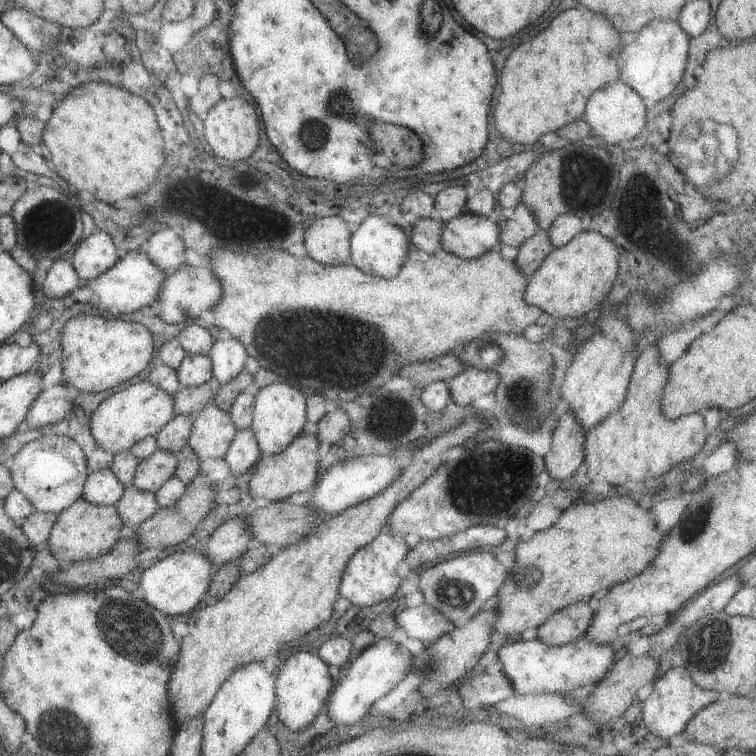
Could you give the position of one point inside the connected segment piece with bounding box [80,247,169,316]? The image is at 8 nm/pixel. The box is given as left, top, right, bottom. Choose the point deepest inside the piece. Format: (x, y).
(132, 282)

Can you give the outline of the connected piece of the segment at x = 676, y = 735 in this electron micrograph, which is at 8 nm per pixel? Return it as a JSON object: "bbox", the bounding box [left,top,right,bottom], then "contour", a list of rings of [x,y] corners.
{"bbox":[640,667,722,742],"contour":[[[671,667],[655,682],[652,682],[651,693],[640,702],[641,721],[653,736],[675,742],[679,740],[683,728],[697,714],[697,711],[720,697],[722,696],[718,692],[695,686],[685,668]]]}

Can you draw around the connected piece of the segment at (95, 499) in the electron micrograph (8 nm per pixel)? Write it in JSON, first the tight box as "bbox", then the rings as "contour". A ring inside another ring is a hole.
{"bbox":[80,469,124,506],"contour":[[[103,469],[87,475],[80,497],[91,504],[114,506],[124,490],[123,484],[115,478],[110,469]]]}

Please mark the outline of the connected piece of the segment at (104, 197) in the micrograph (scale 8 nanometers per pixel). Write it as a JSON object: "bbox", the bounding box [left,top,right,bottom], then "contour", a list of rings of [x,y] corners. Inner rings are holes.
{"bbox":[12,82,163,205],"contour":[[[85,82],[63,96],[59,104],[52,106],[51,116],[46,123],[34,115],[19,114],[12,125],[19,133],[20,140],[27,146],[43,143],[49,150],[49,164],[66,186],[79,192],[89,192],[97,202],[105,205],[117,204],[120,200],[139,196],[147,190],[163,164],[163,140],[155,124],[153,108],[140,96],[133,96],[126,88],[111,86],[103,82]]]}

